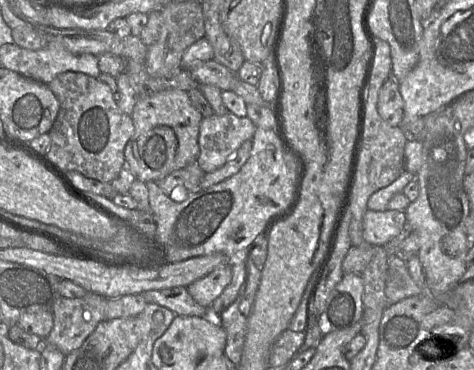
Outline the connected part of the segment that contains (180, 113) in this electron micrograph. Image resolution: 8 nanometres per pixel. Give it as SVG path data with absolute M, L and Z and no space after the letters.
M164 90L142 97L132 112L134 134L125 146L125 161L136 180L157 182L174 171L197 163L199 128L203 119L186 91Z

